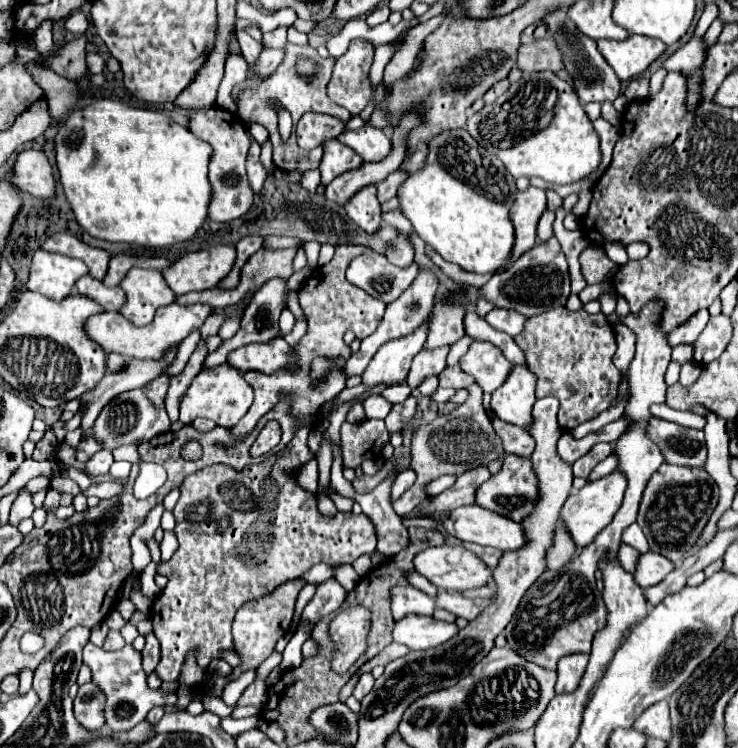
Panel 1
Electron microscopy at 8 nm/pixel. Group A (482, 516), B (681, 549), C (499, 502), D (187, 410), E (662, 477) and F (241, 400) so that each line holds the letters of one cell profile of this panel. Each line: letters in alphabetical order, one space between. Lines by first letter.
A
B E
C
D F

